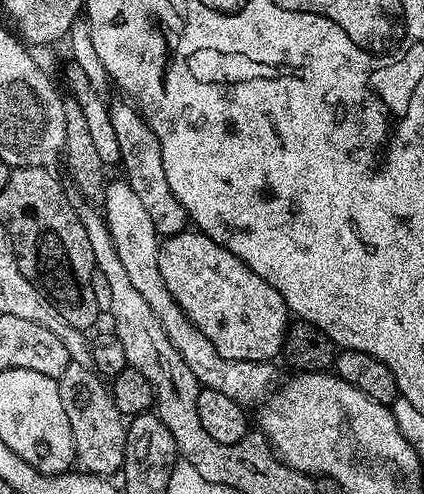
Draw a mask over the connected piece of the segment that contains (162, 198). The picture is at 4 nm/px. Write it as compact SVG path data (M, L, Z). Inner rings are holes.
M113 103L110 108L111 121L114 122L114 134L118 134L120 164L122 169L124 168L123 179L128 181L130 190L138 194L142 207L150 213L150 222L154 222L157 236L167 238L185 231L190 217L182 206L182 202L174 198L170 190L170 182L166 182L166 170L162 166L162 150L158 138L135 107L131 103L123 103L116 105Z

